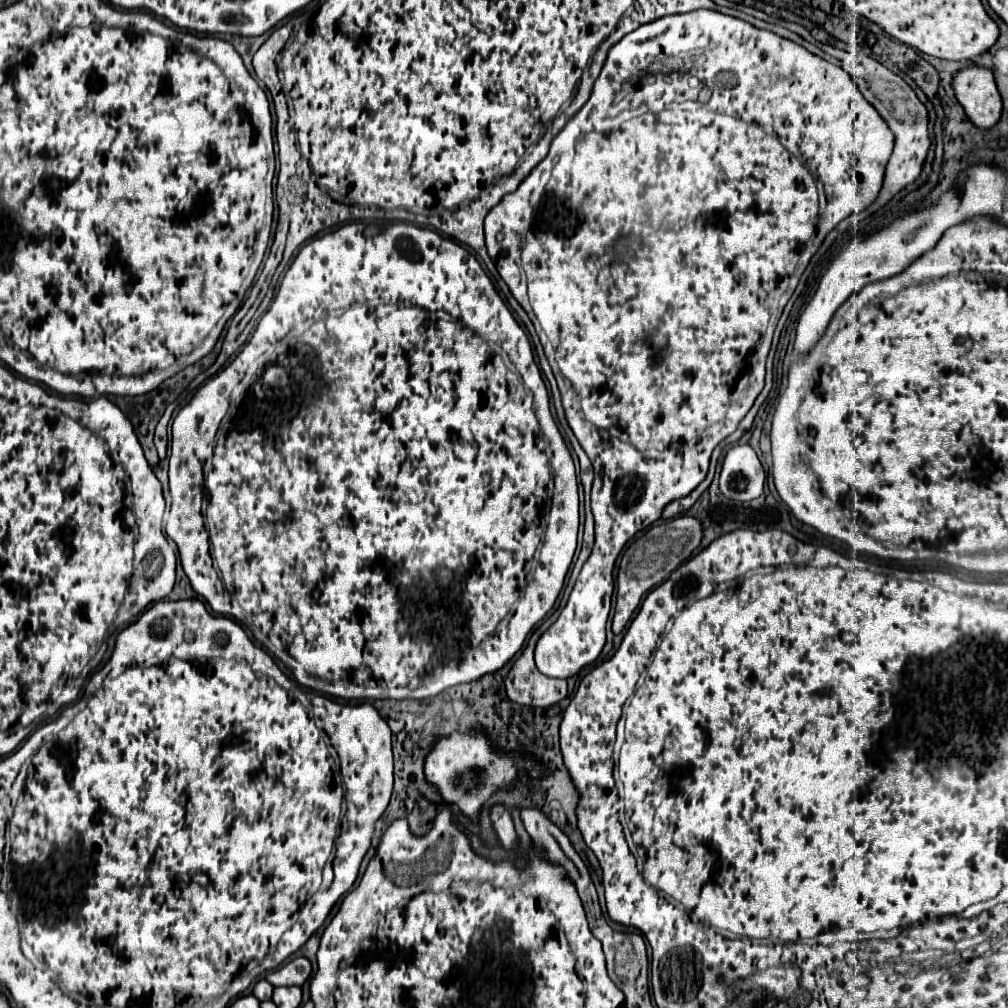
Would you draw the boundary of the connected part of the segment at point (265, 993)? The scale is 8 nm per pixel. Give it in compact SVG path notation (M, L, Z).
M260 979L260 981L256 983L256 987L254 987L254 995L256 995L260 1001L270 1001L270 999L272 999L272 991L274 991L274 987L272 987L266 979Z

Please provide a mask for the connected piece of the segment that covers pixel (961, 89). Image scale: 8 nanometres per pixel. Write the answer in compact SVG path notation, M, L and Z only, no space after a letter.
M966 67L954 75L956 99L978 129L992 129L1002 117L1002 99L986 67Z

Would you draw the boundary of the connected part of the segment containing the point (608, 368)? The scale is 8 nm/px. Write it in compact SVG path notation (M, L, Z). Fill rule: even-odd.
M696 9L684 15L666 15L664 19L656 19L656 23L638 27L612 45L588 103L564 125L564 131L556 135L550 153L532 169L528 179L524 179L520 191L504 195L504 199L486 215L486 247L498 273L508 277L526 273L528 277L528 299L526 305L519 304L530 316L544 348L557 381L568 425L594 467L591 511L596 521L596 543L560 617L538 639L536 667L544 675L568 679L584 665L598 659L606 643L606 623L615 589L614 565L620 551L640 529L658 521L668 503L690 495L706 479L714 447L736 431L738 423L764 389L766 360L790 293L795 291L808 261L826 235L844 217L860 213L876 201L884 185L884 171L892 155L892 147L892 131L884 119L876 115L876 109L864 99L864 95L856 91L856 83L852 83L852 77L842 67L812 55L804 47L782 39L772 31L756 29L742 19L710 9ZM704 87L712 89L708 103L698 101L698 93ZM672 115L692 115L696 123L672 123Z

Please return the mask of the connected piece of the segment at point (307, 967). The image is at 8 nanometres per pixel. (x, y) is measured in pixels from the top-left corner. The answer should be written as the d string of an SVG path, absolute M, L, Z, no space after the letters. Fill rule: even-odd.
M296 957L290 963L282 965L276 971L270 971L266 975L266 979L274 985L304 985L308 981L308 977L312 975L312 963L306 957Z

